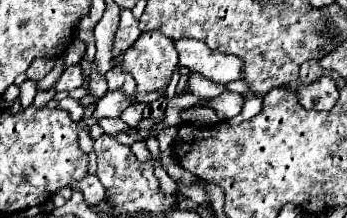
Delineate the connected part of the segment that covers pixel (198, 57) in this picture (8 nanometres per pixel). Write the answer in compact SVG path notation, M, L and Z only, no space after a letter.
M179 39L175 41L179 53L179 65L189 67L195 73L201 73L215 83L233 83L243 79L243 59L233 55L223 55L211 51L203 41L197 39Z

